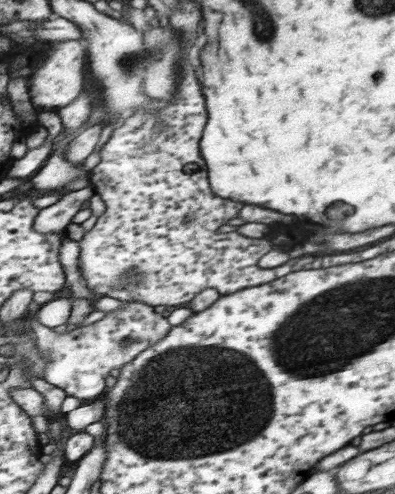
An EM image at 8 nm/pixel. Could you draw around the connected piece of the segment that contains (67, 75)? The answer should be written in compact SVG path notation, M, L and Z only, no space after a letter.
M63 40L55 42L53 51L45 60L41 60L41 65L28 86L31 103L40 113L49 111L61 111L69 104L73 103L81 94L85 85L85 55L86 46L81 40Z

